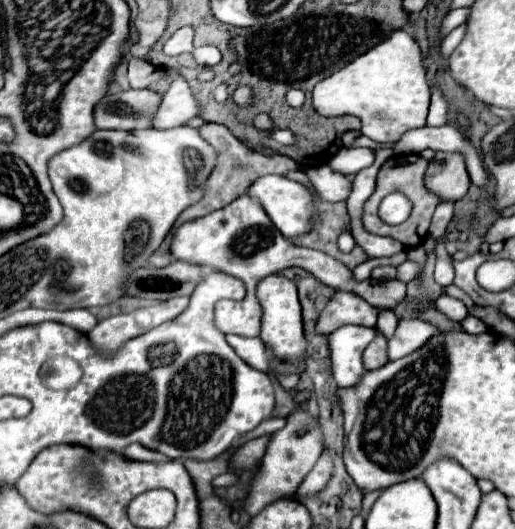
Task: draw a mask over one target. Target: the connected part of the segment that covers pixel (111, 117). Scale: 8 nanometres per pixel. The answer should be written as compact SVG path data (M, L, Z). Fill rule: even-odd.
M112 90L96 104L94 124L96 128L108 130L150 128L160 100L162 98L152 90Z

